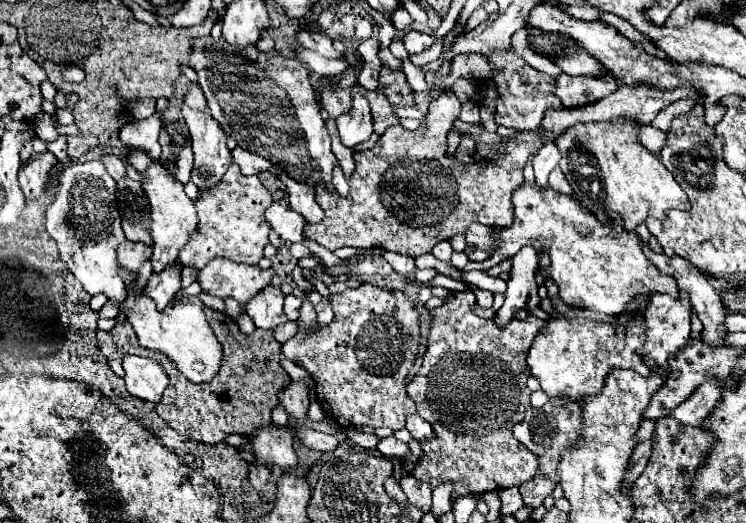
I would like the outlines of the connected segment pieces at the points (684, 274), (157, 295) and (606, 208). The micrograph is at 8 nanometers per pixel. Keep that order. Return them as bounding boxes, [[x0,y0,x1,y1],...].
[[645,245,727,347],[145,263,181,311],[555,119,689,233]]

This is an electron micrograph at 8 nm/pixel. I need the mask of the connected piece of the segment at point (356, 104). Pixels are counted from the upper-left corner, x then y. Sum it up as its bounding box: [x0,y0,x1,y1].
[337,87,373,149]

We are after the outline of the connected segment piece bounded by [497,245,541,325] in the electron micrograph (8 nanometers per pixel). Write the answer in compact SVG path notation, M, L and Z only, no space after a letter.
M529 245L521 247L519 253L513 257L513 269L507 281L505 303L497 311L497 325L509 323L509 319L515 317L517 309L539 307L541 297L537 295L537 285L535 285L537 261L539 261L539 255Z

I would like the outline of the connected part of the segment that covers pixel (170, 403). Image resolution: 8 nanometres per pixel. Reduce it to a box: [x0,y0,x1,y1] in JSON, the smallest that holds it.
[144,309,291,447]

